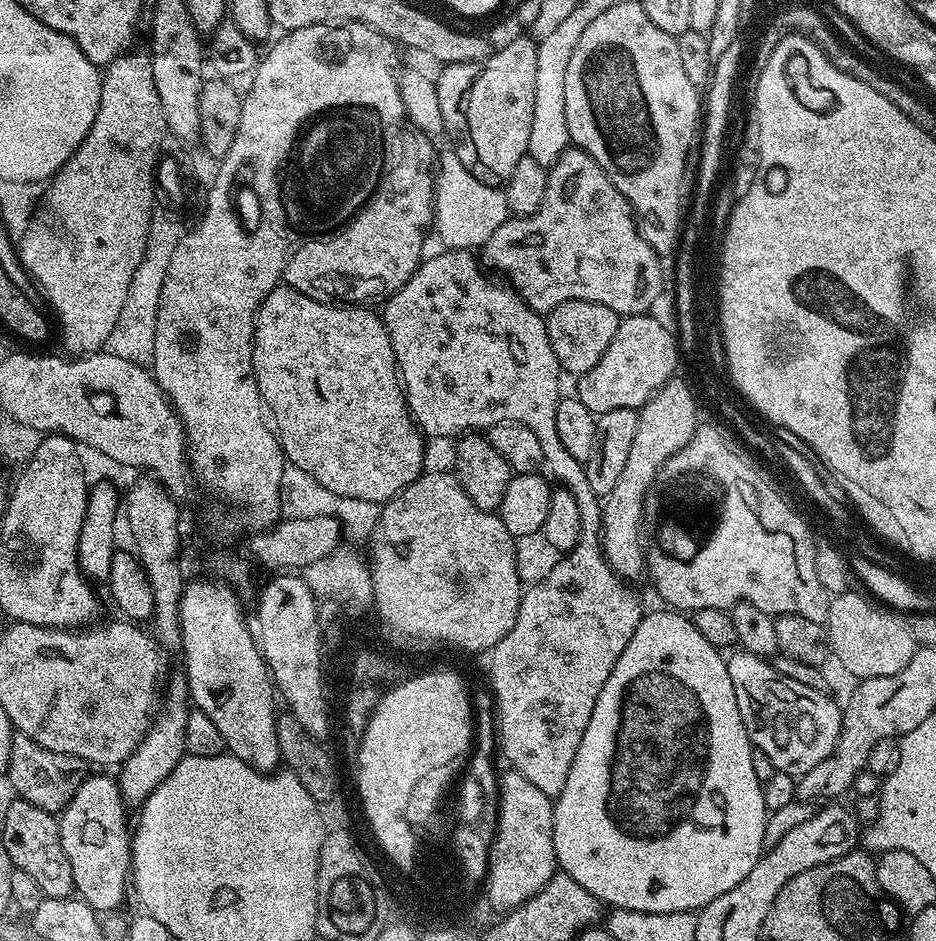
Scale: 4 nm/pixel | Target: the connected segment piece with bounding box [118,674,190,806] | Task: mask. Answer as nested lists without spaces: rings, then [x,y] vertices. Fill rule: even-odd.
[[[177,674],[168,684],[168,701],[159,705],[155,713],[152,725],[148,727],[148,732],[140,739],[138,746],[119,765],[118,783],[120,793],[125,805],[143,805],[144,801],[150,798],[150,794],[158,787],[166,777],[178,766],[178,762],[183,760],[186,753],[184,750],[184,735],[186,734],[186,718],[190,711],[188,682],[183,675]]]

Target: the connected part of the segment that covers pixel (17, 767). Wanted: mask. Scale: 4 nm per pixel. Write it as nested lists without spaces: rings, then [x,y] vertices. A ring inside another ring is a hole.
[[[13,735],[6,779],[12,783],[15,795],[19,799],[47,812],[59,814],[70,802],[70,798],[78,794],[78,786],[82,786],[89,774],[90,766],[82,758],[74,758],[74,754],[58,754],[54,750],[46,750],[46,746],[38,746],[34,738]]]

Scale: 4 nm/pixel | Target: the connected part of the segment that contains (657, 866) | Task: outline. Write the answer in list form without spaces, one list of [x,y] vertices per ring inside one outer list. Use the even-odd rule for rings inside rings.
[[[676,610],[663,611],[652,612],[649,616],[648,613],[641,615],[638,630],[634,630],[634,638],[626,642],[622,658],[614,662],[614,670],[610,670],[610,678],[606,678],[606,686],[602,686],[602,694],[598,694],[594,714],[590,714],[590,722],[578,746],[578,754],[574,754],[566,786],[554,800],[556,813],[552,835],[559,871],[574,878],[578,886],[586,886],[590,894],[600,899],[601,905],[650,914],[696,912],[714,902],[718,894],[734,890],[734,886],[738,886],[738,882],[742,882],[742,878],[746,878],[746,874],[754,870],[765,851],[764,831],[769,814],[768,807],[764,805],[764,786],[760,783],[758,774],[754,774],[754,761],[750,758],[752,741],[746,734],[742,714],[738,714],[738,698],[734,698],[727,659],[722,655],[721,649],[715,648],[713,644],[706,642],[706,638],[702,638],[702,634],[698,634],[687,615]]]

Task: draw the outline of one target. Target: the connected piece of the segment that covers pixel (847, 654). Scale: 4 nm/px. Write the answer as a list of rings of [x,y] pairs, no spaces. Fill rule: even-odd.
[[[853,590],[831,597],[826,629],[831,655],[836,655],[841,666],[860,680],[898,674],[898,670],[902,670],[902,666],[914,658],[918,647],[908,620],[899,611],[875,599],[867,600]]]

